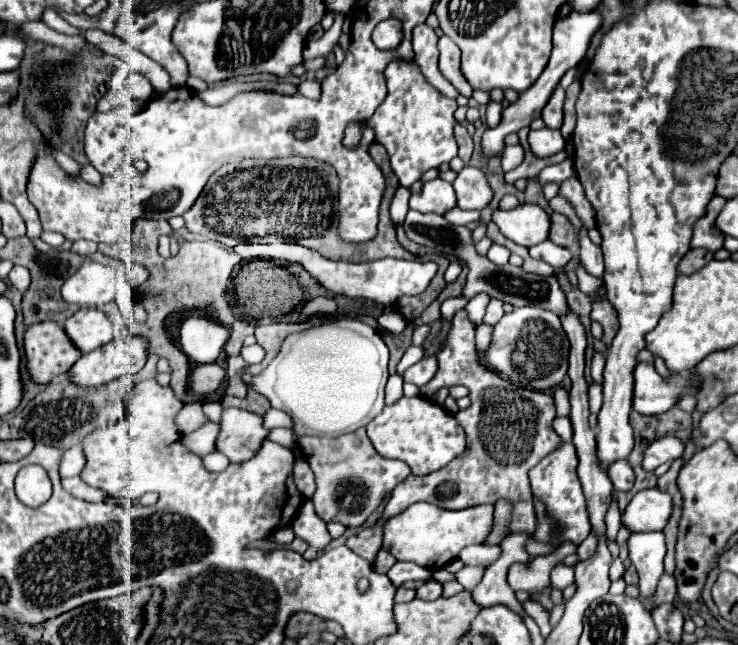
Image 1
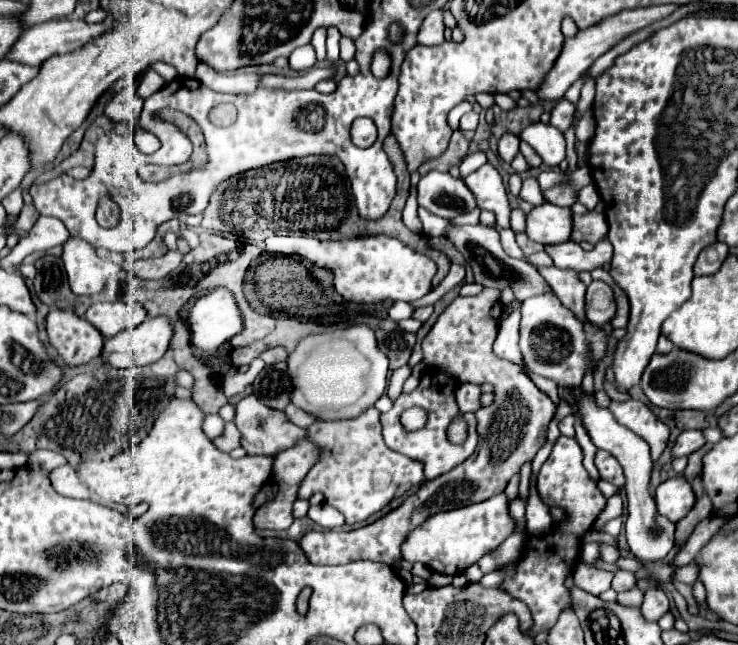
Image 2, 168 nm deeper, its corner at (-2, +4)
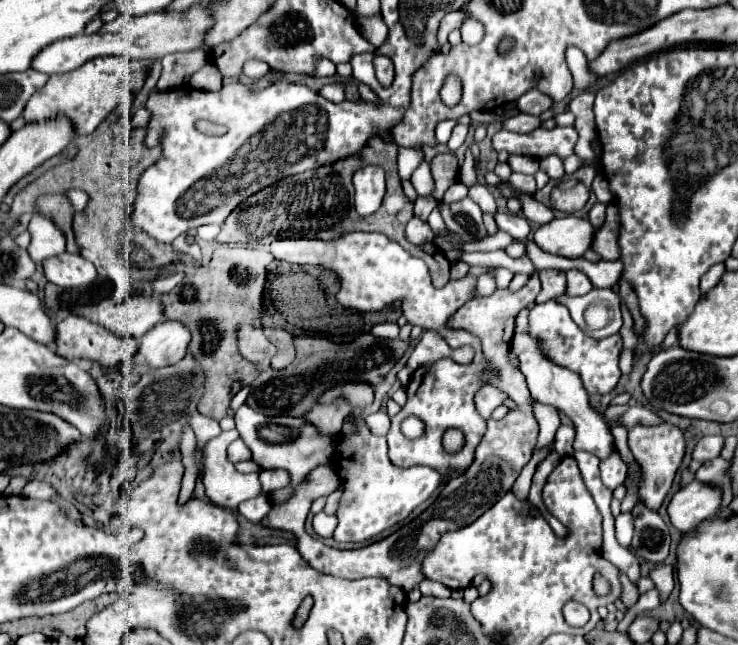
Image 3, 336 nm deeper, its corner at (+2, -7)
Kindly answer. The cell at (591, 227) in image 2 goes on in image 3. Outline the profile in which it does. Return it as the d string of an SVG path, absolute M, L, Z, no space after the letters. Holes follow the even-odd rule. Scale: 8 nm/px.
M608 203L608 215L606 221L596 229L596 235L592 239L592 251L596 251L602 259L616 261L620 257L618 251L618 207L614 203Z

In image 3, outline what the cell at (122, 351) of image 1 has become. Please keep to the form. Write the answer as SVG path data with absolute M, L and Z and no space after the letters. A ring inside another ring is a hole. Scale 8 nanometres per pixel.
M160 321L140 339L136 363L148 367L168 367L186 355L190 331L178 321Z

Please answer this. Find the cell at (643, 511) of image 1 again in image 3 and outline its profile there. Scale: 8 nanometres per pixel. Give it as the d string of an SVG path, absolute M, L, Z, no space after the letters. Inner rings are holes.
M694 479L690 485L674 493L666 511L668 511L670 523L680 533L690 533L704 519L712 517L718 505L720 505L720 491L716 491L716 487L704 485Z

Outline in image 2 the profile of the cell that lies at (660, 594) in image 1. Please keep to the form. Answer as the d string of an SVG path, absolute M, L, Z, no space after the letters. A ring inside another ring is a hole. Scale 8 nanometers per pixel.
M648 590L644 594L644 604L642 604L642 616L650 622L658 622L668 610L670 610L670 602L668 596L662 590Z

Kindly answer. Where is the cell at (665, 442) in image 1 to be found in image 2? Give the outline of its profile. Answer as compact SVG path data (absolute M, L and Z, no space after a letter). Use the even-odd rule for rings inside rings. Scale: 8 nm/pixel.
M686 430L686 432L682 432L678 436L672 454L676 458L678 456L690 456L692 452L700 450L704 444L706 444L706 438L704 438L704 432L702 430Z

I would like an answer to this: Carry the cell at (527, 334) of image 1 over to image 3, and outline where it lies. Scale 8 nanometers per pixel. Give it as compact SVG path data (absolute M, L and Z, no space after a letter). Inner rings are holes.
M546 301L542 305L536 305L530 311L528 325L530 325L528 333L534 339L540 339L540 345L544 347L544 351L548 351L548 359L552 359L552 363L560 363L560 367L568 367L570 371L576 371L580 375L586 393L604 395L616 387L622 375L618 367L618 357L622 349L620 335L612 335L612 337L598 339L598 341L592 337L586 337L582 329L572 321L568 307L556 301Z

